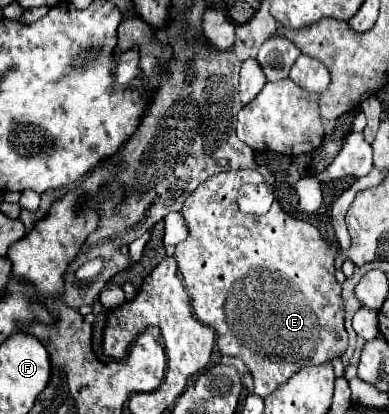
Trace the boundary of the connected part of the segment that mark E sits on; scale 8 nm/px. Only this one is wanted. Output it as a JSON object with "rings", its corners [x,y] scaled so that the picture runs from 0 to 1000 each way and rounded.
{"rings":[[[586,411],[586,415],[566,415],[545,430],[535,430],[524,444],[514,444],[514,454],[504,454],[473,488],[468,498],[468,522],[473,531],[483,536],[483,575],[452,594],[447,604],[447,628],[458,638],[458,657],[468,662],[473,671],[473,691],[488,710],[488,725],[494,725],[494,744],[499,744],[499,758],[504,768],[550,792],[555,797],[555,836],[566,845],[571,860],[602,860],[602,865],[617,865],[638,894],[648,899],[653,908],[653,952],[663,952],[668,961],[684,961],[689,952],[699,952],[720,928],[730,928],[746,908],[756,908],[761,899],[771,899],[776,889],[787,884],[823,884],[823,879],[843,879],[853,874],[853,865],[864,860],[879,860],[889,850],[889,836],[895,836],[895,807],[889,807],[889,792],[884,792],[884,734],[879,734],[879,720],[874,720],[874,686],[859,667],[859,623],[864,623],[864,609],[869,599],[843,589],[828,565],[817,560],[812,546],[771,531],[771,527],[756,527],[746,517],[735,517],[715,488],[704,488],[689,507],[689,517],[627,517],[612,498],[612,478],[617,478],[617,459],[622,449],[632,444],[674,444],[668,440],[668,425],[658,425],[653,411]]]}

